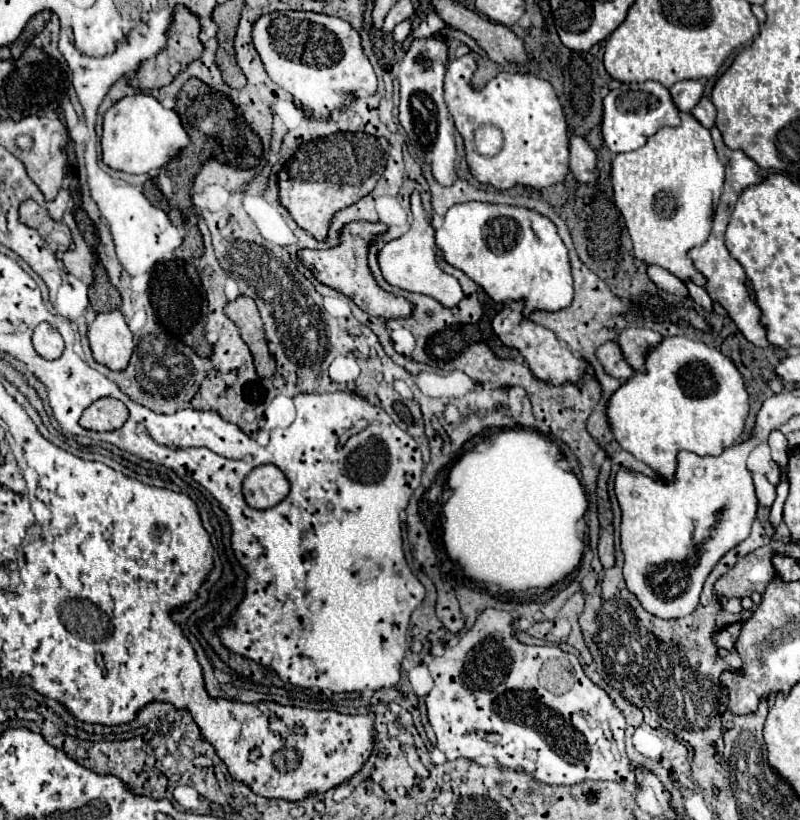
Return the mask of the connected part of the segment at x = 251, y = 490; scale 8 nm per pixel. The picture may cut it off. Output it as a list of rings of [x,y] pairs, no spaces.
[[[259,465],[243,481],[243,495],[249,507],[269,509],[289,493],[289,479],[277,465]]]

